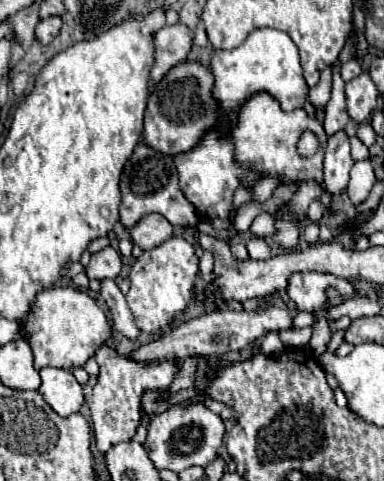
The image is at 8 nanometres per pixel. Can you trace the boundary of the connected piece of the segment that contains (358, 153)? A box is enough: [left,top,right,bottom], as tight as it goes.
[350,136,368,160]

